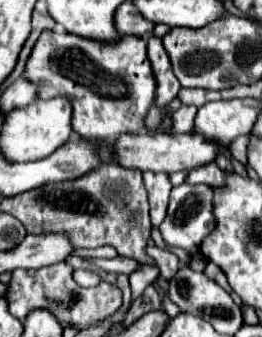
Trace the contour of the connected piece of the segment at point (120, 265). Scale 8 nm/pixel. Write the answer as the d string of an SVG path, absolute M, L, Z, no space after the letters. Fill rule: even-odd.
M116 256L112 260L98 260L98 258L94 258L90 262L94 266L98 266L98 268L102 268L102 270L106 270L106 272L116 272L116 274L126 274L126 276L130 276L132 272L136 272L140 268L140 264L136 260L120 258L120 256Z

